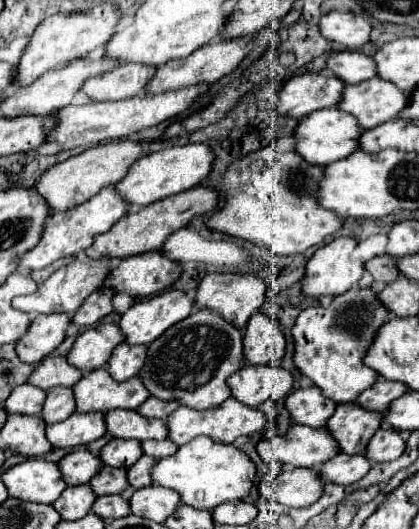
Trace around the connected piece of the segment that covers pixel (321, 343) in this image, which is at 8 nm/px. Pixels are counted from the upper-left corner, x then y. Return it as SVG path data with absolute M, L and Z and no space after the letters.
M353 286L351 290L347 290L347 294L333 298L327 306L311 306L307 310L303 310L297 320L295 326L291 330L295 346L293 346L293 364L297 366L297 370L307 376L317 388L321 388L321 392L335 400L335 402L353 402L363 390L371 388L373 382L377 380L375 370L363 366L363 354L367 352L367 346L371 346L379 326L385 322L387 318L387 310L383 310L383 306L379 306L377 294L371 288L357 288Z

